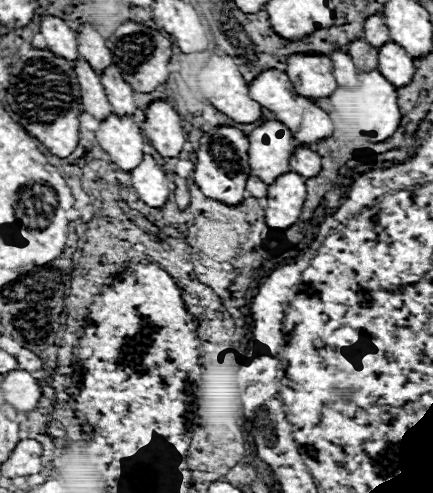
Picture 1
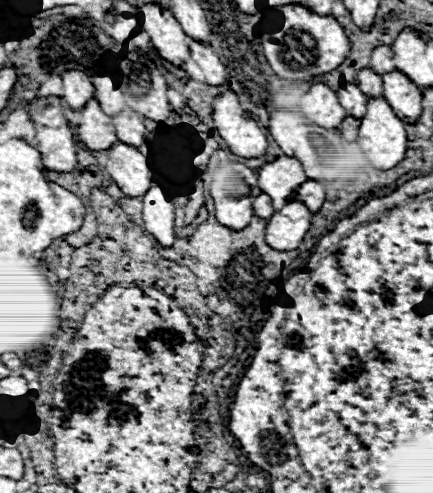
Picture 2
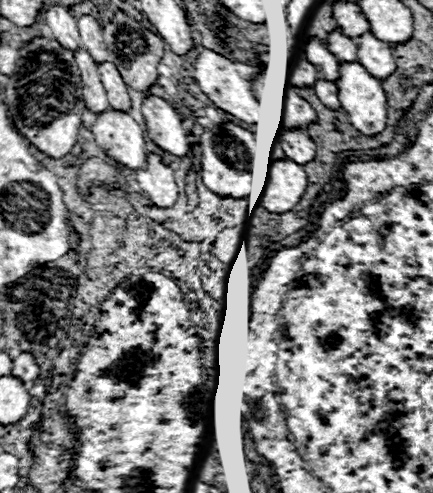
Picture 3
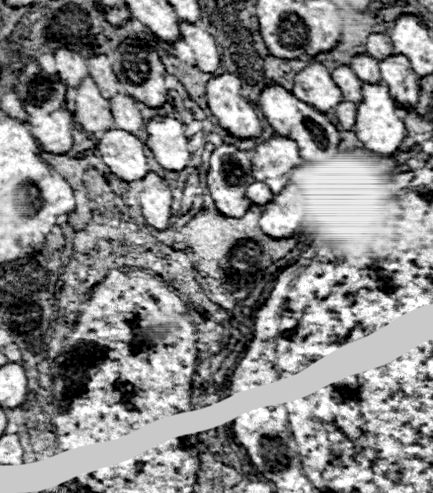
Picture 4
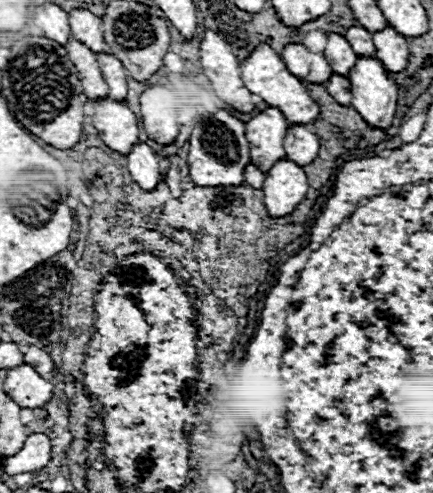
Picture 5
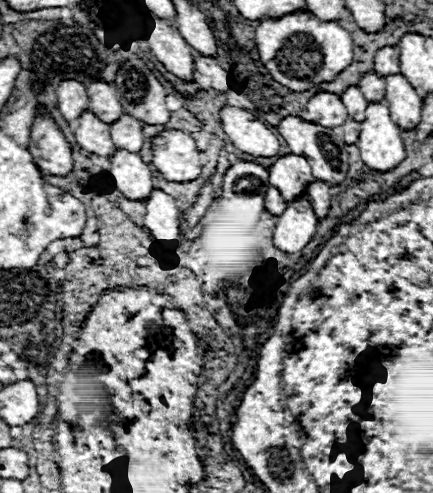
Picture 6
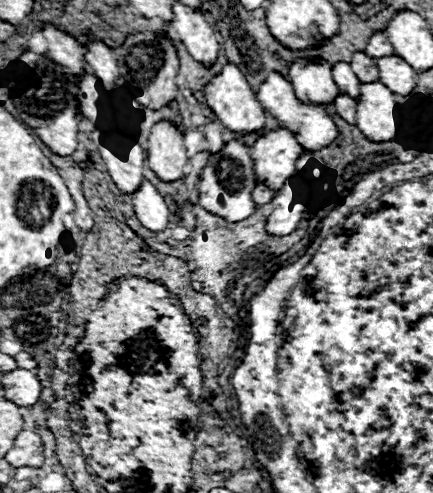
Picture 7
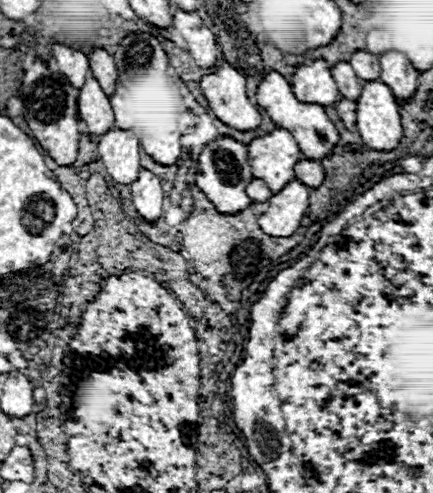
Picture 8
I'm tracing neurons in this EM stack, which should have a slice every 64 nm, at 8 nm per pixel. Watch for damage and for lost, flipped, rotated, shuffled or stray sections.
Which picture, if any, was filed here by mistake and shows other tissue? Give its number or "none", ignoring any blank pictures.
none

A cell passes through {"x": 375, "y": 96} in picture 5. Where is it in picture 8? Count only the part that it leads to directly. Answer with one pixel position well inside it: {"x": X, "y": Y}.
{"x": 377, "y": 117}

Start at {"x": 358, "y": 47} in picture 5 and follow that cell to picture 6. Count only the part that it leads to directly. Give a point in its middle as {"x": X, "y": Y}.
{"x": 373, "y": 88}

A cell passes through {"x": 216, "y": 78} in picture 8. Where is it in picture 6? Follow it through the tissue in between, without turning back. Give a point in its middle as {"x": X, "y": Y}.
{"x": 249, "y": 133}

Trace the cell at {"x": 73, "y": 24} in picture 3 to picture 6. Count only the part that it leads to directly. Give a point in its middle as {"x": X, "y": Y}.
{"x": 72, "y": 95}

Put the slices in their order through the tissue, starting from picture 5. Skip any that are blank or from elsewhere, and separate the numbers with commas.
5, 3, 1, 7, 8, 4, 2, 6

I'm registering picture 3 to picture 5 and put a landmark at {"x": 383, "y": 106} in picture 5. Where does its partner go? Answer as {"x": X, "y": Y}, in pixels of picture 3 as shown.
{"x": 372, "y": 105}

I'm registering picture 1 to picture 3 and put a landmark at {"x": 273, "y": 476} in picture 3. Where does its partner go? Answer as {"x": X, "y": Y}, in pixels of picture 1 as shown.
{"x": 277, "y": 479}

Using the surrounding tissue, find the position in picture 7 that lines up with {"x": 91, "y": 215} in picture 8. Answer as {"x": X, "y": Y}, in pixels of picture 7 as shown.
{"x": 91, "y": 219}

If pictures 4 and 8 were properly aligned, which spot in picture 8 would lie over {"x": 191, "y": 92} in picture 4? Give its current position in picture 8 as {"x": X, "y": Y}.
{"x": 190, "y": 92}

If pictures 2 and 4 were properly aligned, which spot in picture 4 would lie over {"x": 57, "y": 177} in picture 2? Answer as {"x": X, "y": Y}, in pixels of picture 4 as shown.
{"x": 53, "y": 163}

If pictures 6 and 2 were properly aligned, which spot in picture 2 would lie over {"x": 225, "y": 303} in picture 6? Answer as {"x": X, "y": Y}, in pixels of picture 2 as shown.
{"x": 224, "y": 300}

